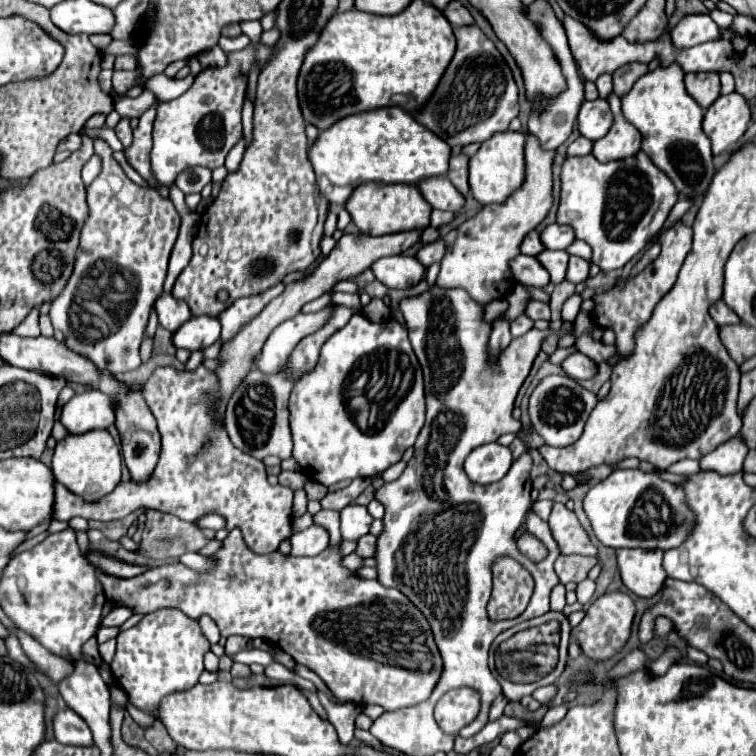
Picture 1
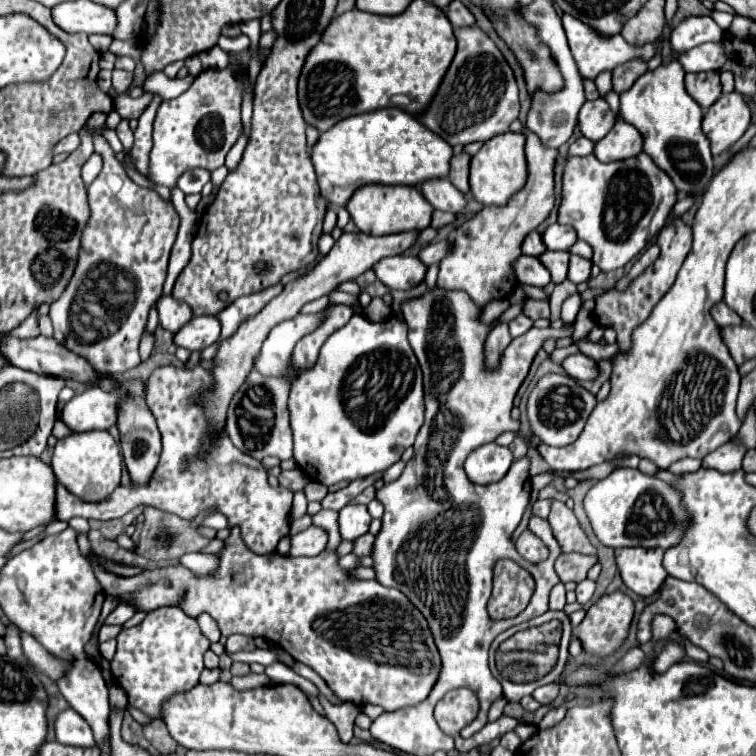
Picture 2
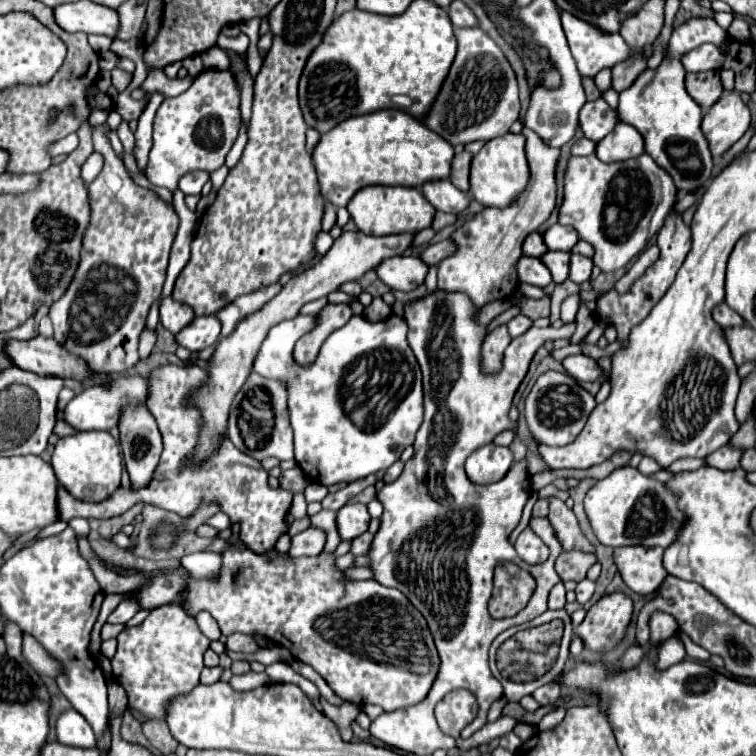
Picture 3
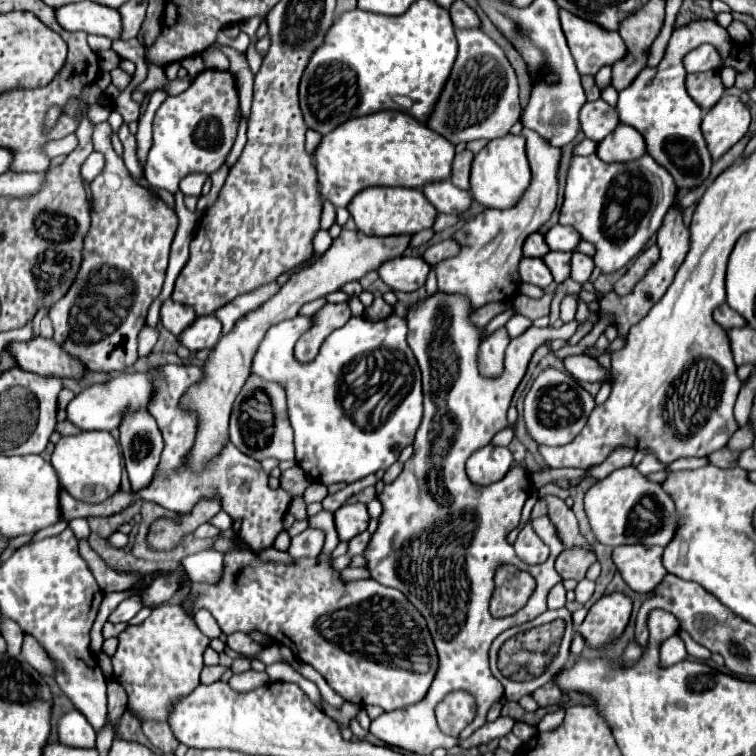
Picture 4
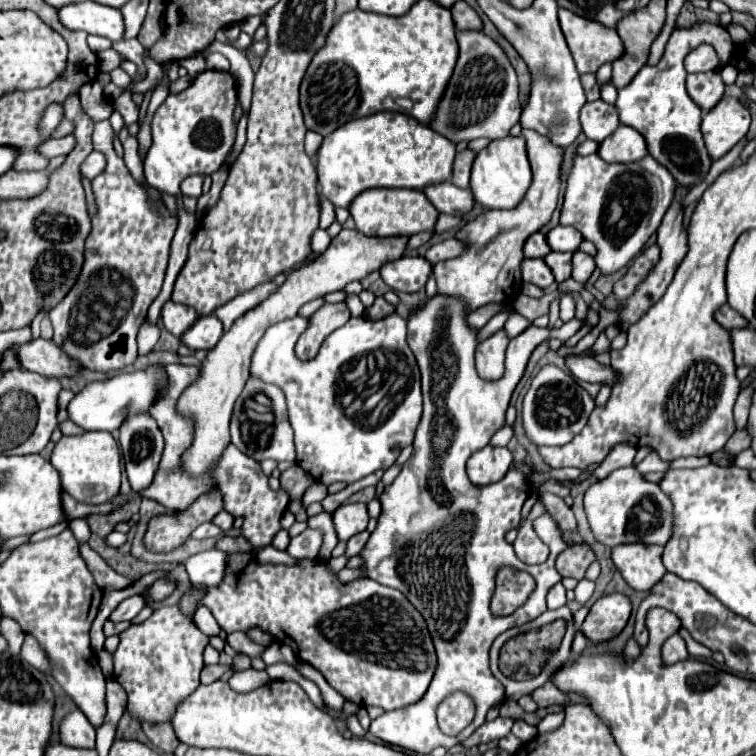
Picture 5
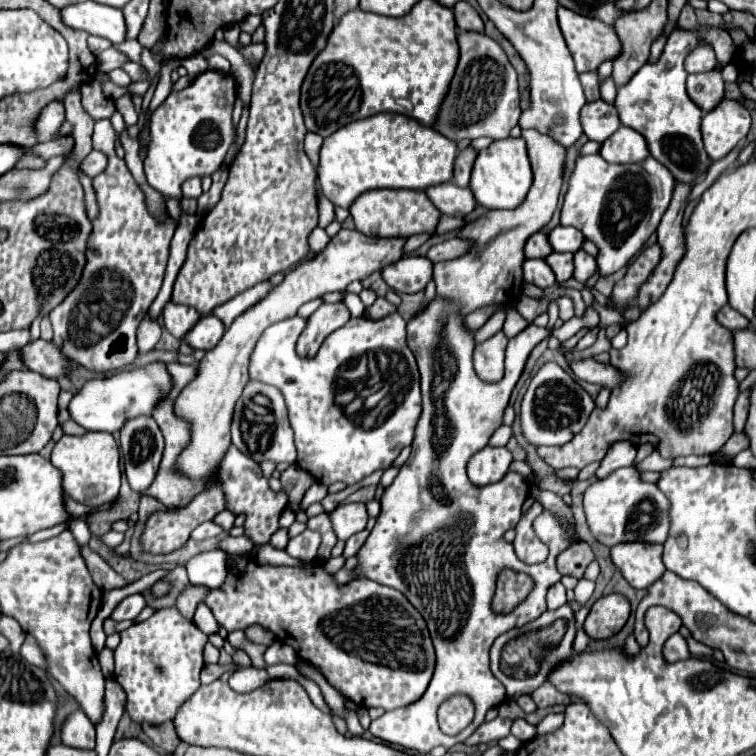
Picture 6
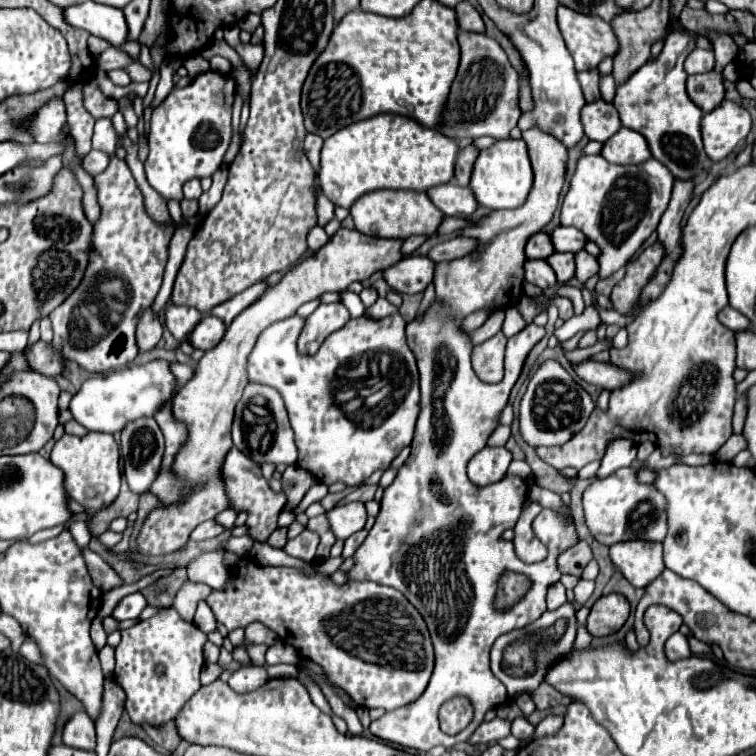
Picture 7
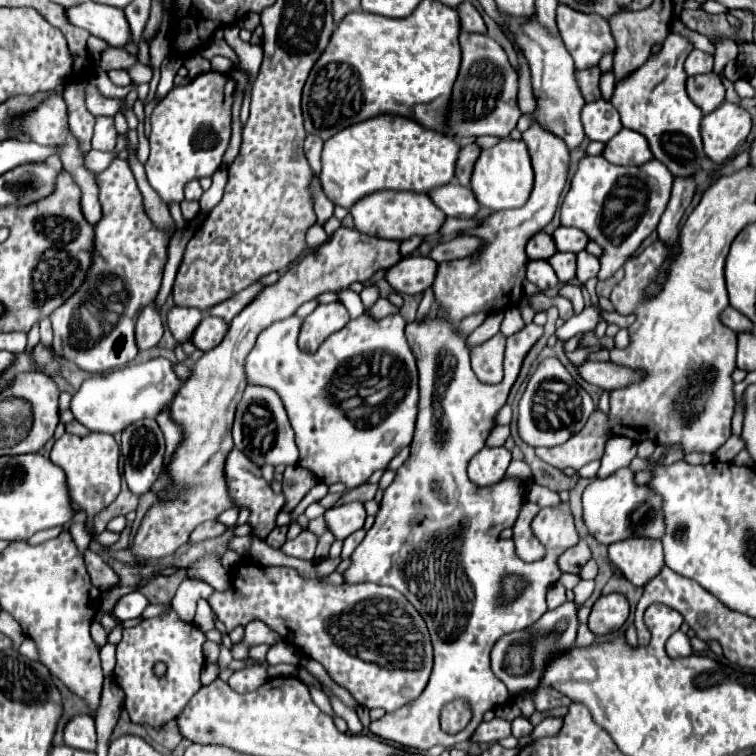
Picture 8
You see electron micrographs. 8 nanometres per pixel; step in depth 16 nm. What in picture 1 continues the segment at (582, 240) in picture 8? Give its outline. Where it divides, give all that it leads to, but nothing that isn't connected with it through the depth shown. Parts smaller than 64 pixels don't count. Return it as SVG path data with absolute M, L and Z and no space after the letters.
M550 224L542 234L540 234L542 244L548 250L566 250L574 240L574 232L570 226L562 226L562 224Z

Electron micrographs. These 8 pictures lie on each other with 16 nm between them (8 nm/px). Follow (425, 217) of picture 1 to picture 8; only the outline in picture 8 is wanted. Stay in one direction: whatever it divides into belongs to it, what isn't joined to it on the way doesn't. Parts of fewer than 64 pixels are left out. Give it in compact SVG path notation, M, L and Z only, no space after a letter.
M374 192L372 196L356 202L350 214L354 216L356 230L362 234L396 242L408 240L412 236L436 236L446 222L446 214L430 200L430 196L414 192Z

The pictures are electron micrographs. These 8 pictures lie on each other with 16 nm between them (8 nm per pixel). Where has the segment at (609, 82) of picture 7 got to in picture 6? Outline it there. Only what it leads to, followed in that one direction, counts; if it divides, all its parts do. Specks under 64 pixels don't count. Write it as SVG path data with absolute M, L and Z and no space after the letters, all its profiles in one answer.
M608 76L608 78L604 78L600 82L600 90L602 90L602 100L604 102L612 102L614 100L614 96L616 96L616 84L614 84L612 76Z

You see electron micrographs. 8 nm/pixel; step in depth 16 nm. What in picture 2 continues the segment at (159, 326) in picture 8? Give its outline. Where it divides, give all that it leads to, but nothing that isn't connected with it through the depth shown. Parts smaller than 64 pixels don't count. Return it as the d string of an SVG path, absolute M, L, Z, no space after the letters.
M144 332L144 336L142 336L142 340L140 340L140 358L142 360L146 360L148 356L150 356L150 352L152 352L152 348L154 348L154 334L152 332Z

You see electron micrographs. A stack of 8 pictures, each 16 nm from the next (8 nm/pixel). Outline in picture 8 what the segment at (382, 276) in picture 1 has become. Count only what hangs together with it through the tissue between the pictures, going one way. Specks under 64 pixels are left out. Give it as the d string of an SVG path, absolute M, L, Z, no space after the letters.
M406 256L386 272L386 280L400 294L422 294L436 278L438 262L424 256Z

